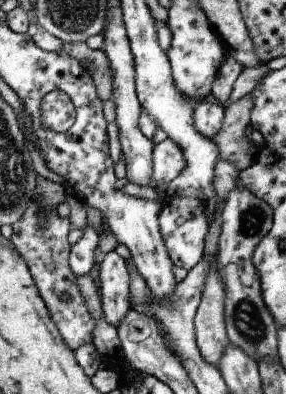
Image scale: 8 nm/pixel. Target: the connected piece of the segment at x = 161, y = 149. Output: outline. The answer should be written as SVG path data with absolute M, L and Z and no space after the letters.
M169 137L155 143L152 148L152 179L150 186L155 188L159 183L167 186L187 166L182 148Z

